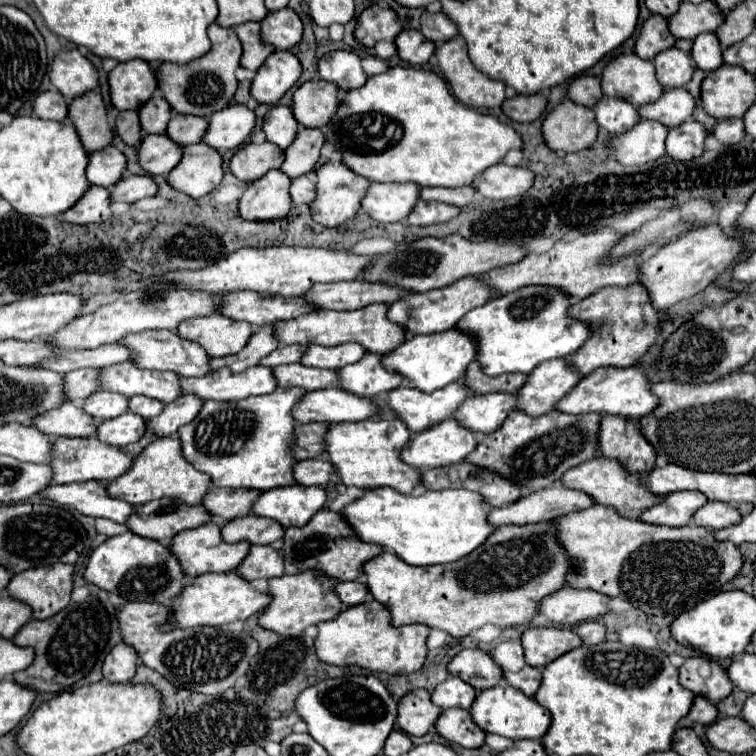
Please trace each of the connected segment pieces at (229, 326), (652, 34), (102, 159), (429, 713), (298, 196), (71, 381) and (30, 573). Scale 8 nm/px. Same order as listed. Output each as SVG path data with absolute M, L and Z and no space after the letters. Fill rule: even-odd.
M211 314L205 318L183 320L177 328L179 336L193 340L207 348L207 354L217 356L233 356L239 354L253 334L253 326L243 320L233 320L223 314Z
M653 14L641 26L641 32L635 42L635 54L641 60L653 60L655 54L671 48L673 44L675 44L675 38L671 36L671 32L667 28L667 20L663 16Z
M107 146L103 150L89 154L89 164L87 164L89 184L111 188L111 184L115 184L115 180L119 180L123 172L125 172L125 156L117 148Z
M413 690L405 694L399 702L397 724L405 734L423 736L433 728L439 714L441 708L431 704L427 690Z
M299 176L291 182L289 194L293 204L311 204L311 200L315 198L315 184L307 176Z
M83 368L65 374L65 386L67 386L67 398L69 400L81 400L89 398L93 392L101 388L99 382L101 370L99 368Z
M49 564L49 566L37 566L25 572L19 572L11 578L7 586L7 594L11 598L17 598L33 608L33 618L47 620L55 616L59 610L67 608L71 602L71 588L73 588L73 564Z

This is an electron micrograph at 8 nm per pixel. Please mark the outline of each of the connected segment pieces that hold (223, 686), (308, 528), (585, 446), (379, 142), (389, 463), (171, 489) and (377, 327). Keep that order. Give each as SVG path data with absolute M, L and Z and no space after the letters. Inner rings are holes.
M127 602L117 612L123 640L127 644L133 644L145 666L153 668L179 688L211 696L221 696L225 690L235 686L235 680L243 678L249 672L251 658L259 650L259 642L253 636L249 636L247 632L231 634L229 630L217 626L195 626L195 628L173 626L171 630L163 630L171 614L173 612L169 606L149 602ZM231 662L233 674L217 674L217 670L225 668Z
M329 508L319 510L305 526L285 530L285 544L283 544L285 560L297 564L299 570L319 568L337 580L359 580L363 576L363 564L379 556L381 552L383 546L359 540L359 536L351 530L351 524L347 524L341 512L333 512Z
M515 410L511 412L511 416L507 416L499 432L493 432L491 436L483 436L479 440L479 448L471 452L471 458L467 458L467 462L509 476L509 480L521 484L525 492L543 490L551 486L551 482L559 480L569 468L575 468L581 462L597 456L599 424L601 416L595 412L571 416L555 410L543 416L529 416L521 410Z
M395 66L383 74L369 76L361 88L341 96L337 116L331 116L327 124L325 140L335 146L335 154L347 168L371 182L415 182L419 186L445 188L471 184L479 172L501 162L509 150L521 148L521 136L511 126L459 104L443 78L413 66Z
M369 418L361 422L339 422L331 424L327 432L327 456L341 474L345 486L379 488L391 486L397 492L411 494L421 484L421 470L407 466L399 460L403 446L409 442L411 432L401 420Z
M161 438L151 442L139 456L135 456L133 466L123 476L109 482L107 490L111 496L127 500L129 504L145 504L163 496L181 498L187 504L199 504L203 502L209 486L211 486L211 476L195 470L191 462L183 460L179 438ZM189 492L191 496L185 496Z
M371 304L361 308L359 312L335 312L335 310L319 310L309 312L307 316L299 316L299 320L287 320L275 324L275 332L279 332L281 344L319 344L319 346L335 346L345 342L359 342L369 352L385 354L393 348L399 348L407 340L407 330L401 324L393 324L387 318L389 308L385 304Z

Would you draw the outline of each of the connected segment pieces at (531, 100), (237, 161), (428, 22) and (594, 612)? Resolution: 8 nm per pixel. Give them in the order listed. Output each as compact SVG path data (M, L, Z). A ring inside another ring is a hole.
M533 94L533 96L515 96L511 100L505 100L501 104L501 110L513 122L533 122L545 112L545 106L547 98L543 98L541 94Z
M249 142L235 152L235 156L229 162L229 168L233 176L237 176L241 182L255 182L267 170L281 168L281 164L283 164L283 150L279 150L275 144Z
M427 10L421 16L421 28L419 30L427 40L431 40L435 44L443 44L443 42L447 42L459 34L455 24L451 24L451 20L447 16L443 16L443 12L433 14Z
M561 588L559 592L547 596L543 606L539 606L539 614L547 616L557 624L579 624L585 620L597 620L609 612L609 596L603 596L595 590L577 590L577 588Z

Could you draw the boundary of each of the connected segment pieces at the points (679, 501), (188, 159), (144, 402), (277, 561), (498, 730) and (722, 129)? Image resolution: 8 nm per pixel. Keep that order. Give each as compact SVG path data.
M695 490L673 492L667 494L659 506L649 508L643 512L641 520L647 524L663 524L663 526L687 526L693 514L707 504L707 496Z
M199 142L183 148L181 162L167 174L167 182L171 188L191 196L201 198L213 192L223 178L223 160L221 154Z
M133 396L129 400L129 410L143 416L145 420L151 420L155 416L159 416L163 412L163 402L155 400L155 398L149 398L149 396Z
M253 546L237 572L245 576L245 580L283 576L283 556L273 546Z
M507 682L481 690L469 712L481 730L493 732L493 734L499 734L499 736L505 736L511 740L541 738L551 724L551 716L543 706L539 706L533 698L523 696L523 692L519 692L517 688L511 688Z
M727 118L727 120L719 120L713 126L711 132L721 144L737 144L743 138L743 120L741 118Z

